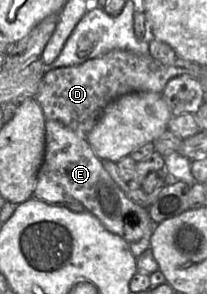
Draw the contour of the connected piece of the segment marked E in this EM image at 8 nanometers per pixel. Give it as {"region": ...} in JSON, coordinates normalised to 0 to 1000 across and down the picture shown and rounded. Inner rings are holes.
{"region":[[[222,408],[217,418],[217,520],[179,592],[159,670],[242,694],[372,680],[464,735],[527,789],[589,806],[618,827],[671,820],[705,789],[739,789],[749,759],[715,724],[715,707],[609,667],[502,575],[420,466],[377,459],[271,408]]]}

